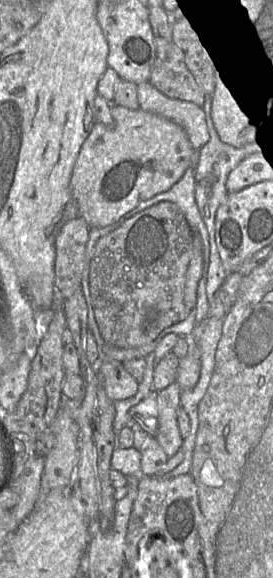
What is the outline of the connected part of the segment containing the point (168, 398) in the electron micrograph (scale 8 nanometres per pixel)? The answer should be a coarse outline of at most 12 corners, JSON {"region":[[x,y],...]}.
{"region":[[174,381],[157,393],[155,438],[169,458],[183,445]]}

